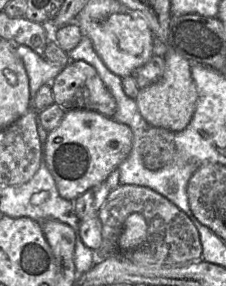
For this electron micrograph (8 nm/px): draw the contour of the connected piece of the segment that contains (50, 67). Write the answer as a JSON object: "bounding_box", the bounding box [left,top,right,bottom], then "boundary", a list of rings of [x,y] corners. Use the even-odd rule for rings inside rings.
{"bounding_box":[16,45,65,109],"boundary":[[[16,45],[16,52],[23,61],[29,80],[30,109],[34,109],[34,97],[42,85],[51,83],[65,68],[64,66],[48,61],[25,45]]]}

